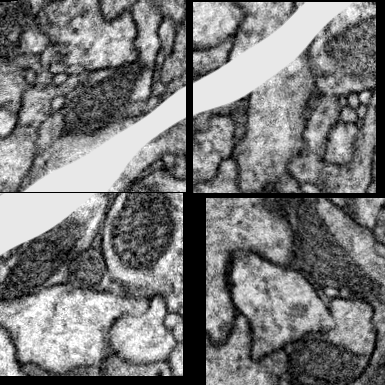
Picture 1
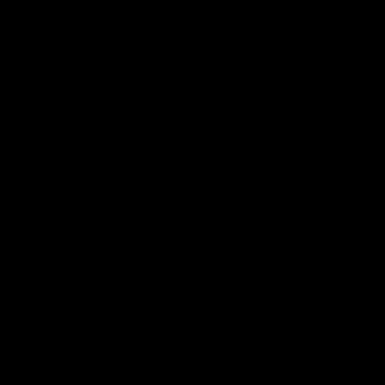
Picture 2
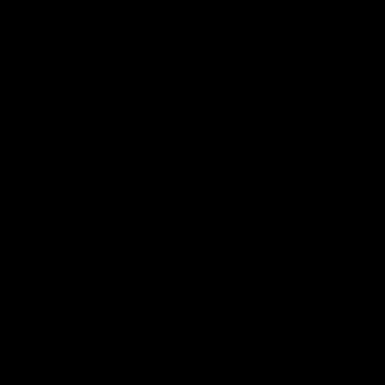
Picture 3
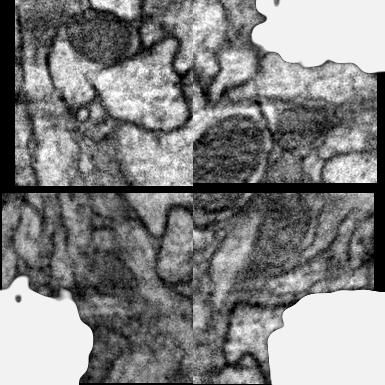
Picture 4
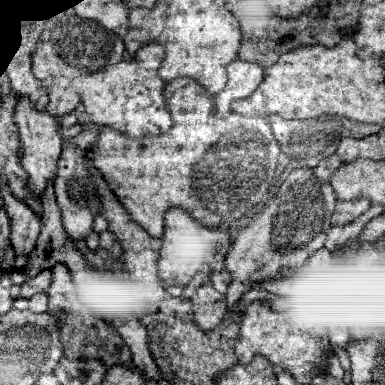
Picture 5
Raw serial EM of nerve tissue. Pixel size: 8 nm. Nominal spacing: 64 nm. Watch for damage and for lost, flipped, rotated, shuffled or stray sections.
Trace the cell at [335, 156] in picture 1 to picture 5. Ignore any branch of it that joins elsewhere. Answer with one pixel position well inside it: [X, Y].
[25, 224]

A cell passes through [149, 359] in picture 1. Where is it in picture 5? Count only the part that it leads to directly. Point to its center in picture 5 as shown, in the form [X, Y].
[243, 77]

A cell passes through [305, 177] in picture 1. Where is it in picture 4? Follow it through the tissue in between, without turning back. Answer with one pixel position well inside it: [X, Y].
[104, 238]

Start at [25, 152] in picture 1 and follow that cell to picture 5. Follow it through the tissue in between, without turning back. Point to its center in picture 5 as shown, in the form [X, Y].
[381, 182]

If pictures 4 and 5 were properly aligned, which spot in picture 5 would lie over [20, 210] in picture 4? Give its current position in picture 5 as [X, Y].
[19, 213]

